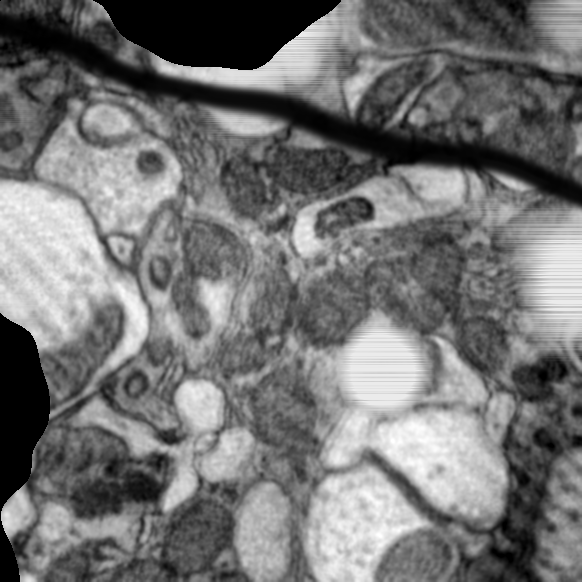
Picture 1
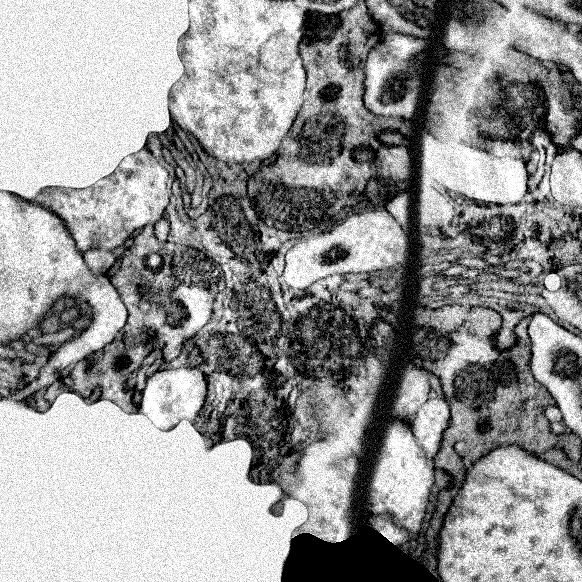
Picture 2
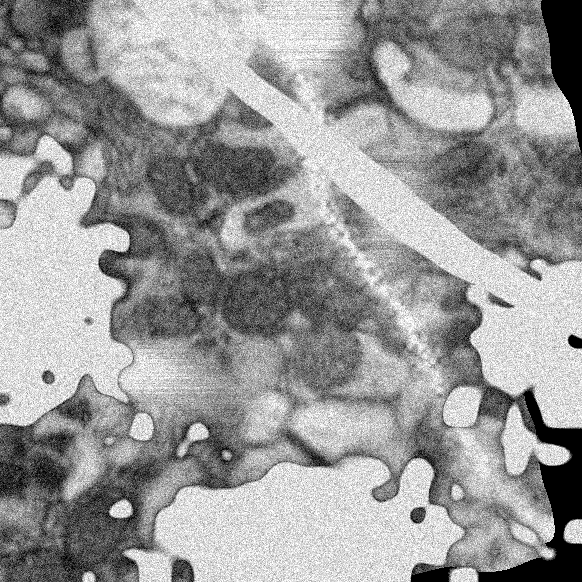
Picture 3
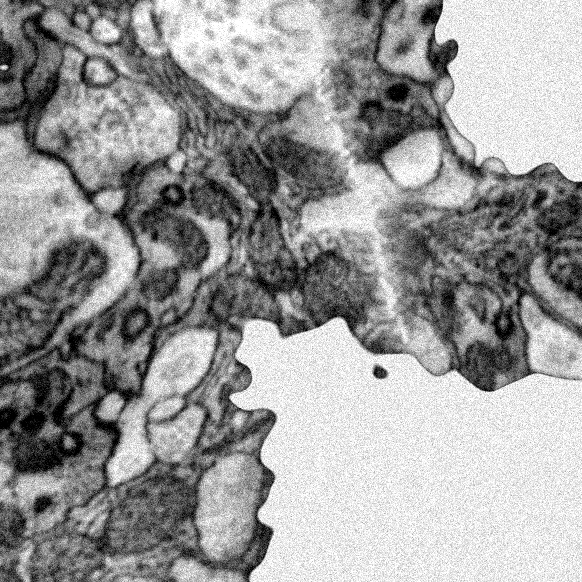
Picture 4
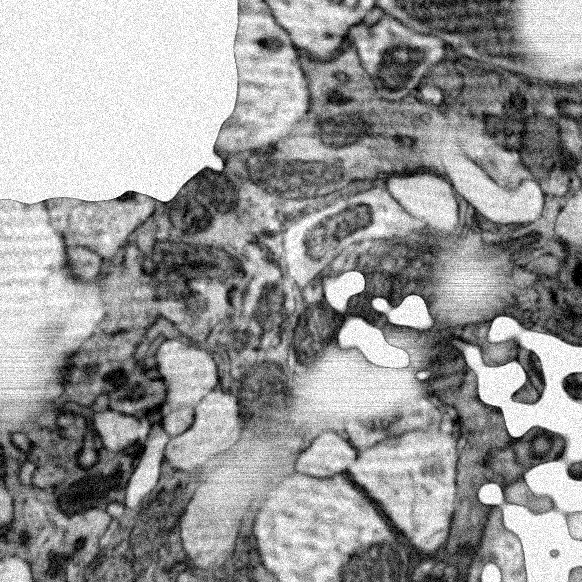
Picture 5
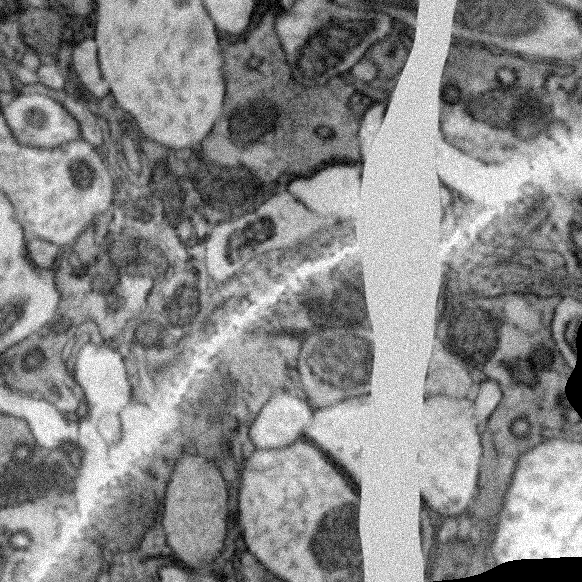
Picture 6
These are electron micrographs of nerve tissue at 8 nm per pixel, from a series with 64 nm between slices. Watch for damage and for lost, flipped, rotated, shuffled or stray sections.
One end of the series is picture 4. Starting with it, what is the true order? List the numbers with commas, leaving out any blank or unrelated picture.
4, 2, 3, 1, 6, 5

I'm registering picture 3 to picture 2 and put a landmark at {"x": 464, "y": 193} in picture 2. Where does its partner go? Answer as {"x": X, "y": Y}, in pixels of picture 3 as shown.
{"x": 432, "y": 126}

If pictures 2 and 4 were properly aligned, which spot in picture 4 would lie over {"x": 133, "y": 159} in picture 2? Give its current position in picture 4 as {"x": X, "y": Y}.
{"x": 145, "y": 102}

